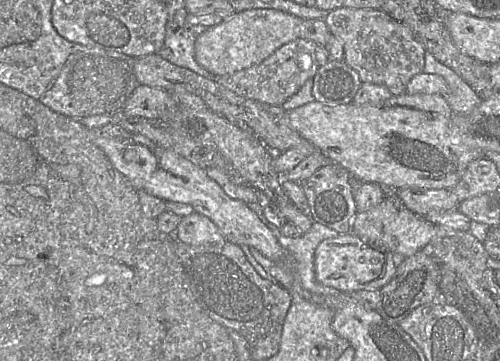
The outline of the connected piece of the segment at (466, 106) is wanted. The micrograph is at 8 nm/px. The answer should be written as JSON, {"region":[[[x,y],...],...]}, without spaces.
{"region":[[[429,51],[425,52],[423,72],[437,74],[445,79],[448,91],[443,96],[453,113],[469,113],[482,101],[467,82],[454,70],[439,62]]]}

